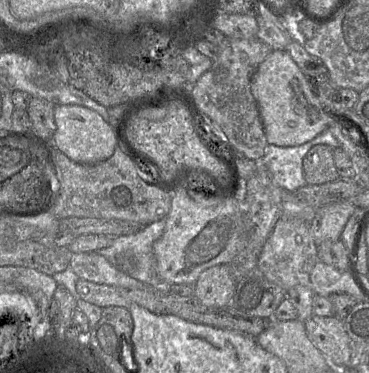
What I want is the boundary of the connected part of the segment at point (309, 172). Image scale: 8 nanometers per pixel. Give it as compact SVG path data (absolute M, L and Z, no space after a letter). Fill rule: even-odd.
M316 145L303 159L304 178L309 185L320 185L340 179L334 163L334 148Z

